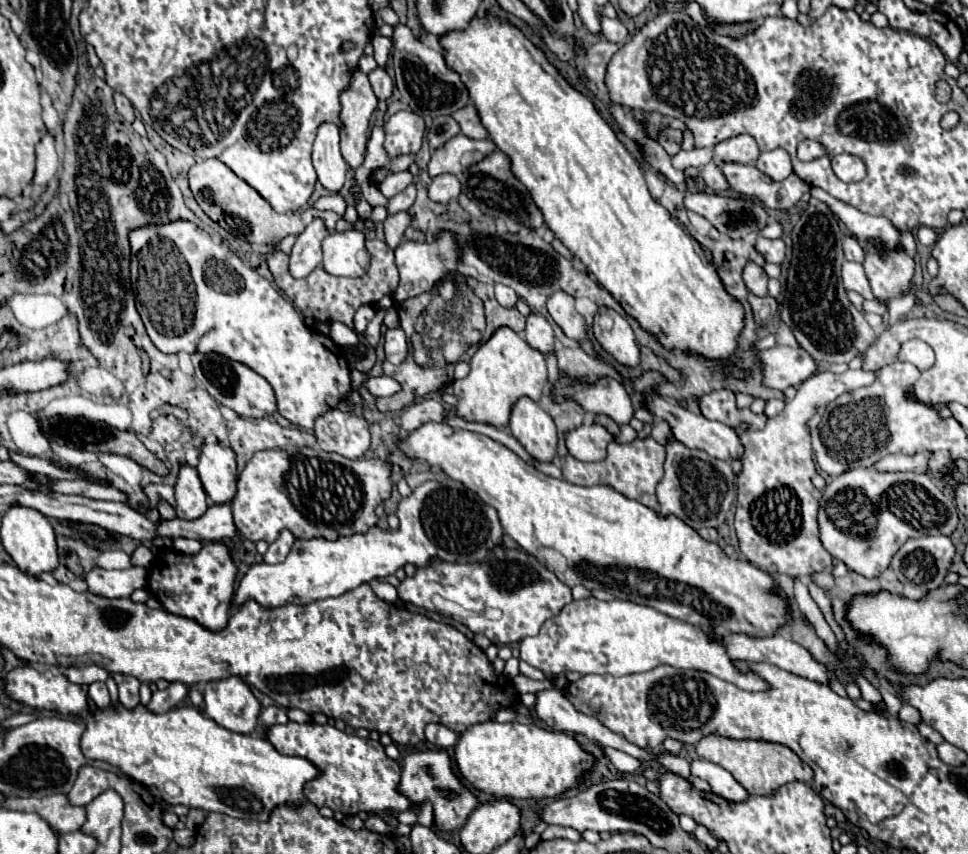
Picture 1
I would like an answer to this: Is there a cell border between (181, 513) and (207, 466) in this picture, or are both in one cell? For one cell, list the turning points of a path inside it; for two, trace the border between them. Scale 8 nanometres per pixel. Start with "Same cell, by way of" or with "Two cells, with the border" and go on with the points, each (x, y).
Two cells, with the border (196, 468), (198, 477), (200, 477), (202, 482), (202, 487), (204, 487), (204, 491), (209, 497), (210, 504)

